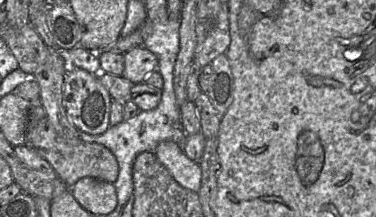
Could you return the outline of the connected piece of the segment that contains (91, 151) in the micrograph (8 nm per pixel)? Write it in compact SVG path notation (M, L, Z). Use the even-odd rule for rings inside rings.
M40 98L30 101L23 145L44 158L69 188L84 177L109 183L117 180L119 166L113 153L102 144L84 142L80 138L64 139L58 135L48 119Z

